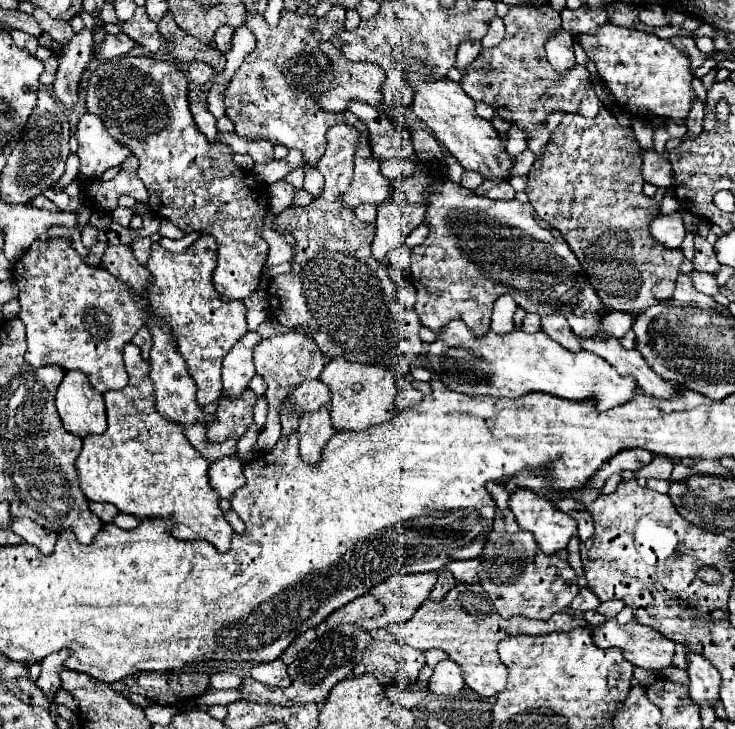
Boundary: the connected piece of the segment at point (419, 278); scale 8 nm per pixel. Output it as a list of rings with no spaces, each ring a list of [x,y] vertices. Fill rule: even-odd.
[[[445,177],[435,185],[435,189],[431,189],[427,205],[429,209],[425,221],[429,223],[429,235],[411,251],[411,273],[417,289],[415,311],[423,325],[439,331],[451,319],[461,319],[473,333],[483,335],[489,331],[495,299],[509,293],[527,313],[561,313],[571,323],[571,329],[583,339],[595,337],[601,331],[603,317],[607,315],[601,297],[595,295],[587,275],[575,273],[575,265],[579,265],[575,253],[555,229],[545,227],[543,221],[535,219],[535,209],[531,203],[521,203],[517,199],[493,201],[477,197],[473,191]]]

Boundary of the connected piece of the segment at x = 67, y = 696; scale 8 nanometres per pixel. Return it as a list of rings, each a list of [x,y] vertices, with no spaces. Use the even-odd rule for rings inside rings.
[[[59,689],[59,693],[55,695],[55,701],[57,701],[57,703],[65,703],[71,711],[77,711],[77,707],[79,707],[77,699],[75,699],[69,691],[65,691],[65,689]]]

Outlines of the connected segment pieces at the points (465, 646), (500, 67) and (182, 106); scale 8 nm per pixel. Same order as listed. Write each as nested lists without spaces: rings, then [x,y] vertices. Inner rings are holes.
[[[457,583],[439,603],[427,599],[427,603],[423,603],[423,607],[415,611],[413,619],[401,625],[391,625],[389,631],[397,637],[397,641],[403,641],[419,651],[425,651],[431,647],[445,651],[449,659],[453,659],[463,669],[465,683],[475,693],[479,693],[481,697],[495,697],[507,685],[507,667],[499,661],[499,655],[497,655],[497,643],[505,635],[519,635],[519,633],[547,635],[553,631],[569,631],[577,625],[587,623],[583,619],[571,619],[569,615],[563,615],[563,613],[561,615],[555,613],[549,621],[527,619],[527,617],[511,617],[509,621],[509,619],[503,619],[499,613],[494,613],[496,610],[493,610],[493,607],[483,587],[479,587],[479,583],[475,585]]]
[[[519,5],[509,7],[503,21],[507,27],[503,41],[497,47],[481,51],[477,59],[467,65],[467,71],[461,77],[463,91],[473,101],[491,105],[505,121],[519,123],[519,127],[529,131],[529,135],[543,127],[543,121],[557,111],[595,117],[601,101],[593,91],[589,71],[583,65],[573,65],[571,69],[559,73],[547,61],[545,43],[561,29],[561,15],[551,5]]]
[[[123,55],[109,59],[107,63],[93,69],[87,89],[85,103],[87,111],[95,113],[107,127],[109,135],[131,149],[139,159],[137,175],[149,191],[151,213],[171,221],[181,231],[207,233],[217,239],[217,267],[213,271],[213,285],[221,299],[245,299],[249,297],[261,277],[263,263],[269,253],[269,243],[261,237],[265,217],[269,211],[267,185],[259,181],[251,171],[241,169],[233,161],[233,151],[223,143],[209,143],[207,137],[195,127],[191,111],[187,107],[187,77],[173,61],[161,61],[153,57]]]

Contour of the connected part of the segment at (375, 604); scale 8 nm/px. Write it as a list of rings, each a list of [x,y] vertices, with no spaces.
[[[361,595],[359,599],[347,603],[339,611],[333,611],[323,623],[319,623],[319,627],[315,627],[315,631],[317,631],[317,635],[323,635],[325,631],[329,631],[341,623],[355,623],[365,617],[377,617],[381,611],[383,611],[383,607],[379,601],[375,601],[371,595]]]

